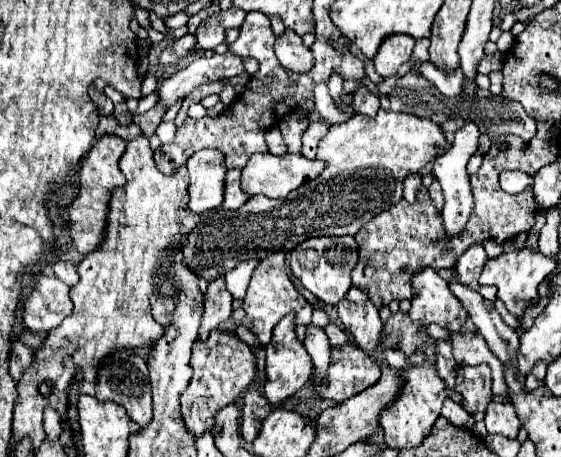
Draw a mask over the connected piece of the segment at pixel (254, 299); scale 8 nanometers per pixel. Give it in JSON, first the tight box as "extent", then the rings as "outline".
{"extent":[243,252,311,346],"outline":[[[275,252],[271,256],[267,256],[253,272],[249,288],[247,288],[247,296],[243,300],[243,310],[245,310],[245,320],[243,324],[257,336],[259,346],[267,346],[271,340],[271,330],[273,326],[289,312],[295,312],[299,316],[299,324],[307,326],[311,322],[311,304],[295,290],[295,286],[291,284],[289,276],[287,276],[287,268],[285,268],[285,254],[283,252]]]}

